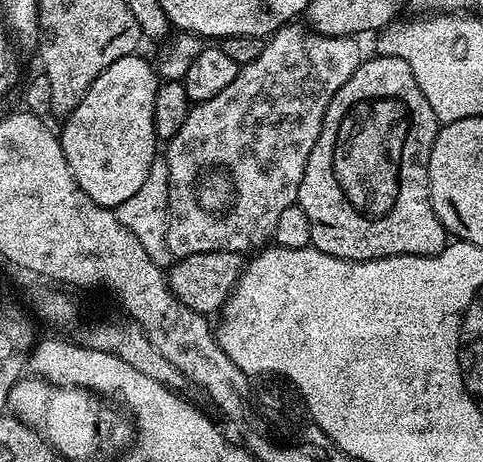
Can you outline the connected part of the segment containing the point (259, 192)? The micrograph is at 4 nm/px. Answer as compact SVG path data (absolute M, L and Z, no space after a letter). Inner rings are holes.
M298 25L280 27L269 36L270 44L247 67L239 66L236 81L228 89L208 101L193 104L184 125L180 125L180 133L169 139L170 148L164 152L164 158L170 174L167 247L171 256L184 259L196 253L247 253L265 248L273 240L281 211L297 203L298 186L312 145L320 137L324 113L340 85L358 68L360 54L357 38L328 37L294 26Z

